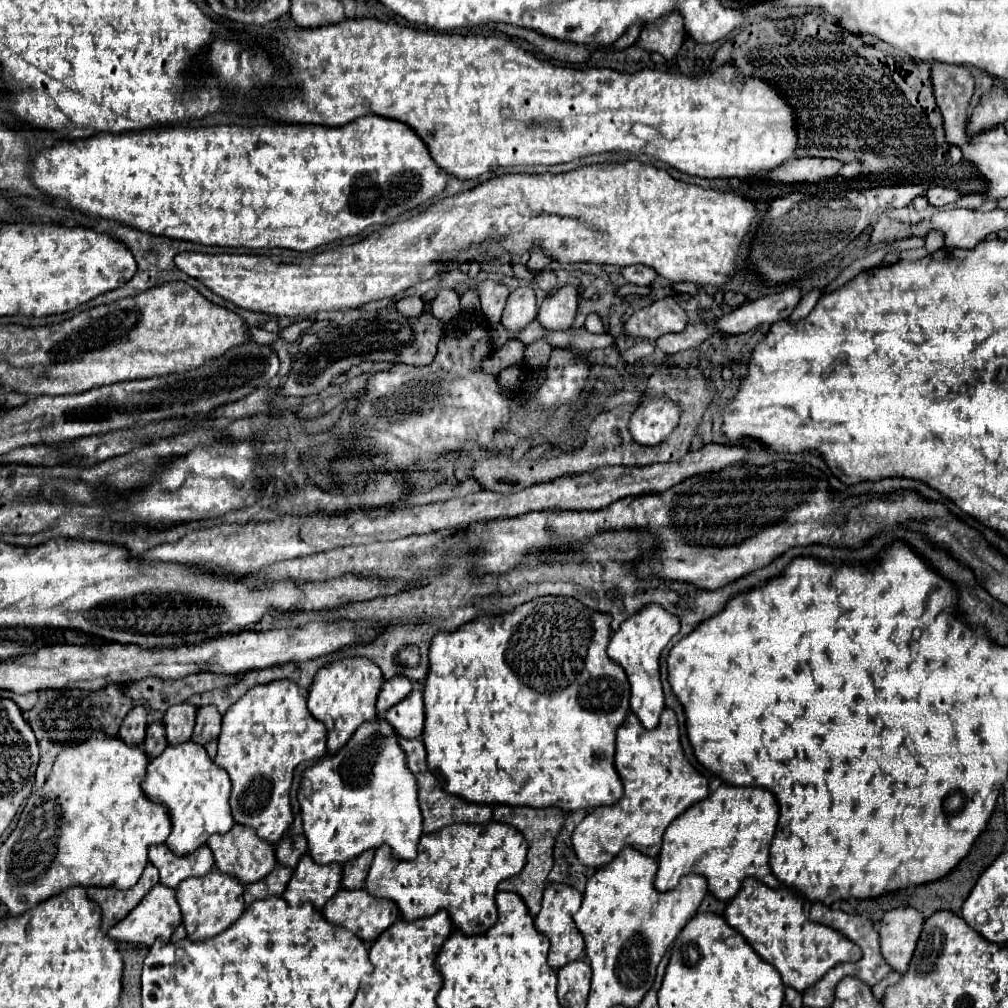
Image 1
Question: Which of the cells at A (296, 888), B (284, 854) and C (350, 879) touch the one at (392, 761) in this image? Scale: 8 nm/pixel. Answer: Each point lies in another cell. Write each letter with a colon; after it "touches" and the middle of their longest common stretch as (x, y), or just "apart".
A: touches (322, 865)
B: touches (306, 842)
C: touches (358, 856)

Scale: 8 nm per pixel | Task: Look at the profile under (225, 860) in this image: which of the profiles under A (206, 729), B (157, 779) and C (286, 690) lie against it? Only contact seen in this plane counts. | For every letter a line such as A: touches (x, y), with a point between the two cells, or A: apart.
A: apart
B: touches (219, 834)
C: touches (255, 832)

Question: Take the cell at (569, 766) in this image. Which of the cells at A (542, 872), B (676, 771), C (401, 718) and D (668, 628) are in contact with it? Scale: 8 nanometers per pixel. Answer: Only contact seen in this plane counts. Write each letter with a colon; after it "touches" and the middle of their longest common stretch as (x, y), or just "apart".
A: touches (531, 807)
B: touches (615, 769)
C: touches (424, 713)
D: touches (621, 668)

